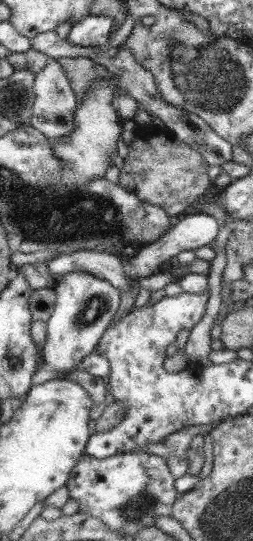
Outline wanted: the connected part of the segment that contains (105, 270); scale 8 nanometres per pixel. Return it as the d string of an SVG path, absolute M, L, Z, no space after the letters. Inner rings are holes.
M80 249L71 253L60 253L46 262L48 273L63 276L79 270L90 276L106 280L119 291L129 291L133 279L127 278L122 272L122 259L108 252L93 249Z

